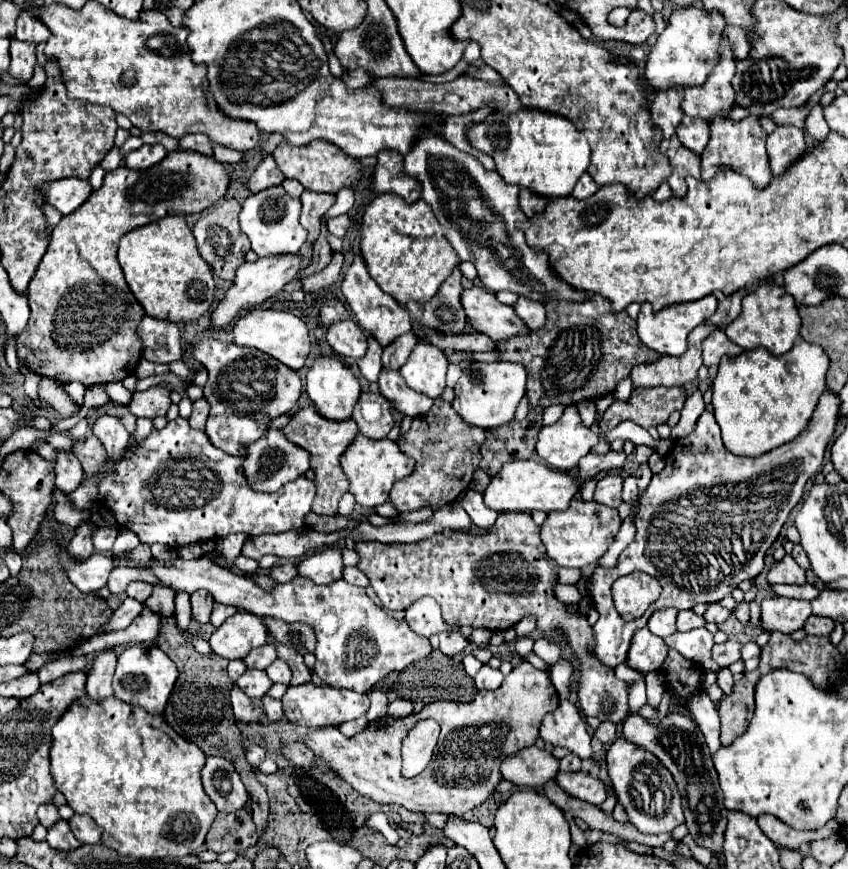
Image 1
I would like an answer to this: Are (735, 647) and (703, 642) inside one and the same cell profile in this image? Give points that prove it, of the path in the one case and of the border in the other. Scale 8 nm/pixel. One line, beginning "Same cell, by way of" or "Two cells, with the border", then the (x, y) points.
Two cells, with the border (714, 644), (712, 649), (712, 657), (713, 660), (720, 667), (722, 667), (722, 669)

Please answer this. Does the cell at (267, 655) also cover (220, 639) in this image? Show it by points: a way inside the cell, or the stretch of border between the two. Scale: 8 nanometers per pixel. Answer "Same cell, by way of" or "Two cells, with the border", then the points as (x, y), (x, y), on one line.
Two cells, with the border (242, 660), (245, 659), (245, 656), (251, 650), (253, 650), (253, 648), (259, 648), (259, 646), (264, 646), (265, 644), (267, 644), (268, 641)

